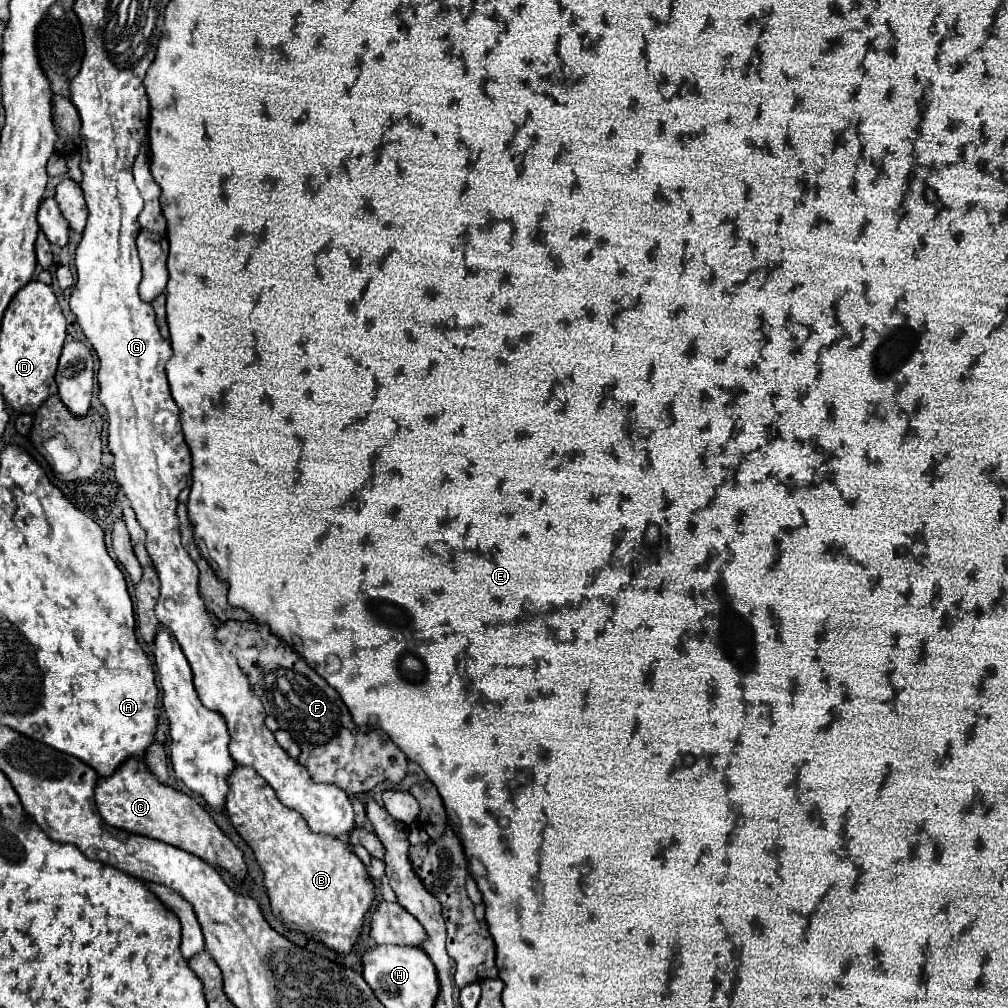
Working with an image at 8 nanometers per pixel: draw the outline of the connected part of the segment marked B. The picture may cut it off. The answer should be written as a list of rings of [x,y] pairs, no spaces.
[[[236,767],[230,775],[230,795],[226,797],[226,813],[230,823],[242,835],[242,839],[250,845],[256,855],[256,861],[264,873],[264,885],[270,897],[272,913],[296,933],[304,933],[308,939],[322,943],[324,947],[348,955],[354,943],[360,937],[366,913],[372,909],[372,901],[376,897],[374,883],[362,865],[362,861],[350,851],[350,847],[332,837],[320,837],[312,833],[298,811],[282,805],[274,793],[274,789],[252,769],[252,767]]]

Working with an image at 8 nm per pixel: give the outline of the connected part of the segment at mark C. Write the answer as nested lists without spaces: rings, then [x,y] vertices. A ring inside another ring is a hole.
[[[130,757],[110,777],[98,779],[96,805],[102,819],[116,829],[124,829],[128,833],[138,833],[180,847],[214,867],[224,867],[240,881],[246,877],[244,855],[230,841],[230,837],[220,831],[220,827],[190,795],[160,783],[140,757]]]

